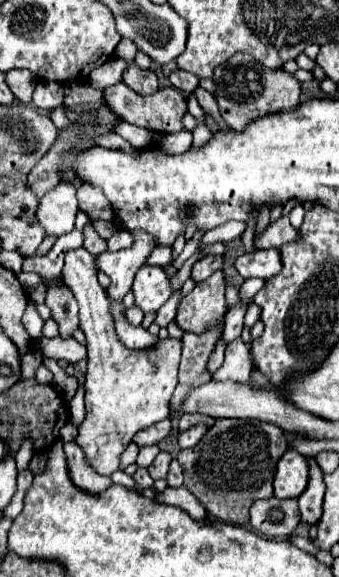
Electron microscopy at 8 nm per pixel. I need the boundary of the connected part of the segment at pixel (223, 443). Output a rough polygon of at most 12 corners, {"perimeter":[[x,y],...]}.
{"perimeter":[[220,418],[178,454],[206,512],[246,526],[274,496],[282,428]]}

